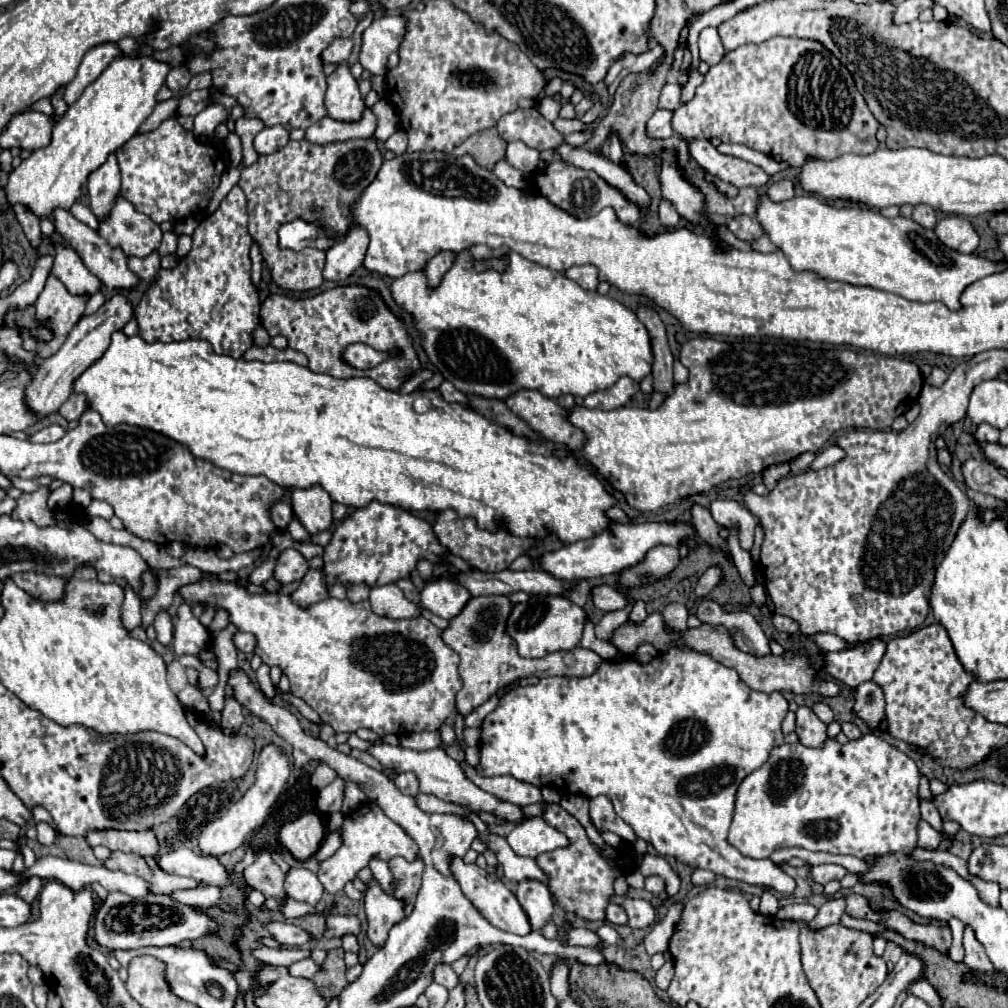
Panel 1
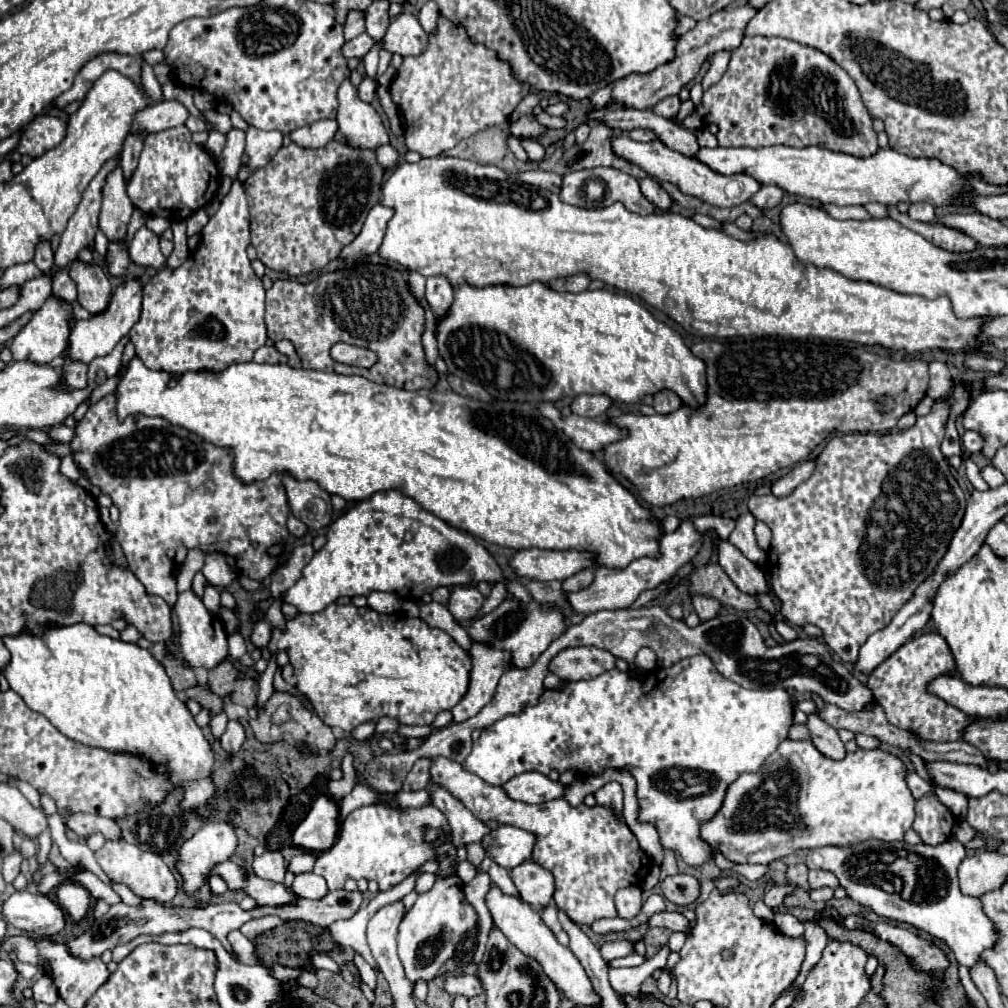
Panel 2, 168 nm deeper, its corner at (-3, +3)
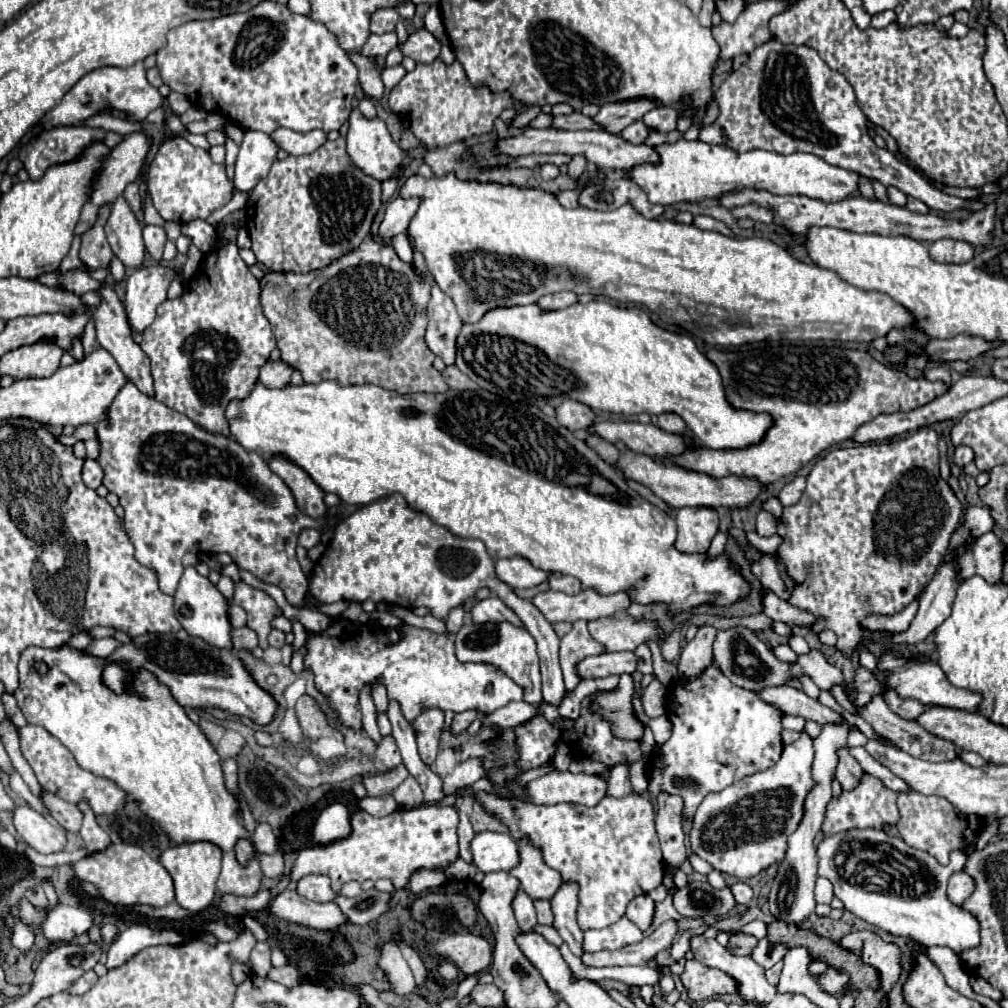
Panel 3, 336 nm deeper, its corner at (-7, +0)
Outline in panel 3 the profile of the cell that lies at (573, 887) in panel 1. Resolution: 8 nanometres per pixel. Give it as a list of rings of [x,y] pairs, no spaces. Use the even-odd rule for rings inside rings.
[[[479,792],[477,800],[487,812],[509,826],[515,840],[523,836],[531,838],[531,842],[541,848],[547,866],[555,868],[563,876],[563,882],[579,882],[577,924],[581,930],[615,924],[625,916],[625,908],[635,896],[649,894],[665,876],[659,838],[653,824],[653,802],[641,794],[623,798],[605,796],[591,808],[565,802],[537,806],[515,798],[497,798],[487,792]]]

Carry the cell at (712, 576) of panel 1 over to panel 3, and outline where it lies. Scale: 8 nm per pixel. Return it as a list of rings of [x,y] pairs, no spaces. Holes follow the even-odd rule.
[[[703,626],[697,636],[683,646],[679,658],[679,676],[683,680],[695,680],[707,666],[713,664],[713,642],[717,630],[713,626]]]

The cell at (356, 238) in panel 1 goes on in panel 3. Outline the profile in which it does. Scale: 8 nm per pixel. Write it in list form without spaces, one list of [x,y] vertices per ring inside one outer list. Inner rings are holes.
[[[393,198],[389,204],[387,204],[387,210],[385,210],[385,218],[379,226],[379,234],[381,238],[389,240],[393,238],[395,234],[401,234],[407,230],[411,218],[415,216],[417,208],[421,204],[421,198]]]

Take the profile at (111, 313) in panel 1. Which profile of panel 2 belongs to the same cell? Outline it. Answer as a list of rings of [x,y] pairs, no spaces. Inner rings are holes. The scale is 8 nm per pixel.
[[[129,279],[123,285],[119,285],[105,311],[89,317],[87,321],[77,321],[75,323],[75,327],[71,331],[71,337],[69,337],[69,345],[63,353],[63,357],[69,359],[69,361],[91,363],[93,359],[105,357],[107,353],[111,353],[113,347],[119,343],[119,339],[125,337],[129,333],[129,329],[137,323],[139,313],[141,313],[141,295],[143,295],[141,285],[135,279]]]

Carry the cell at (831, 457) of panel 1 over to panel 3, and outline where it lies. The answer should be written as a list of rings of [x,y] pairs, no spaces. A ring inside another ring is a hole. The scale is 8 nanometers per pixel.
[[[795,478],[795,480],[787,482],[787,484],[781,488],[781,492],[779,492],[777,498],[779,498],[779,502],[781,502],[783,506],[793,506],[795,502],[799,502],[803,490],[805,490],[805,478]]]

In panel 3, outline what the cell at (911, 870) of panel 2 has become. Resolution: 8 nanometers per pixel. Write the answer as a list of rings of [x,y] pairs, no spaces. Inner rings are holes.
[[[847,830],[825,836],[817,846],[819,876],[833,884],[835,896],[845,904],[845,910],[857,918],[893,934],[921,942],[923,946],[949,946],[953,952],[963,952],[979,946],[979,922],[961,906],[949,902],[945,890],[953,872],[961,872],[967,854],[951,852],[951,862],[939,866],[927,852],[907,846],[901,838],[891,838],[883,830]],[[841,846],[849,846],[849,858],[839,854]]]

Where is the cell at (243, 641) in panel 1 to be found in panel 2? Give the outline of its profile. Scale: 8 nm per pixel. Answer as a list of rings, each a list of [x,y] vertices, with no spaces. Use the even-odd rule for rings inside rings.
[[[259,621],[255,627],[253,627],[253,633],[251,633],[251,643],[255,647],[267,647],[271,639],[271,625],[265,623],[265,621]]]

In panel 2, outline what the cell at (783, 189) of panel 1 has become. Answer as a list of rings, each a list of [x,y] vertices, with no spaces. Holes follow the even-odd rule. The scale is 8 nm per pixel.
[[[761,185],[761,189],[751,197],[751,203],[761,209],[773,209],[783,199],[783,189],[777,185]]]

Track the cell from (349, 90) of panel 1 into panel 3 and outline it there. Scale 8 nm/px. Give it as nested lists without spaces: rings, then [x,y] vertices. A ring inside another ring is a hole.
[[[355,108],[349,116],[349,132],[347,132],[347,154],[351,156],[353,164],[365,172],[367,176],[385,182],[389,178],[401,178],[403,176],[403,168],[401,162],[405,158],[403,150],[393,142],[391,134],[387,132],[385,124],[381,120],[365,120],[363,114],[359,114],[359,110]]]

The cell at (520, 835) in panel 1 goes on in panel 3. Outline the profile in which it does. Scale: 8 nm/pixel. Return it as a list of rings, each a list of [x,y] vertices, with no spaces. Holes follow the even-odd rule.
[[[479,832],[471,840],[473,862],[481,872],[509,872],[519,864],[517,842],[509,834]]]

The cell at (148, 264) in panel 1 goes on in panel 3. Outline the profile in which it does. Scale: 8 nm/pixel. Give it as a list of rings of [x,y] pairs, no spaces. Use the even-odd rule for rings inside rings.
[[[145,226],[145,228],[143,228],[143,240],[145,240],[147,252],[149,252],[155,260],[161,260],[161,256],[163,256],[163,246],[165,246],[165,242],[167,242],[165,228],[163,228],[163,226]]]

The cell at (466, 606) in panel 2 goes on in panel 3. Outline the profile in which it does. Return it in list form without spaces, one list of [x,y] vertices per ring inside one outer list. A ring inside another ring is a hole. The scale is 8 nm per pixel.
[[[497,596],[495,598],[487,598],[475,604],[475,608],[471,610],[473,622],[511,622],[513,626],[523,626],[519,616],[505,604],[501,602]]]

